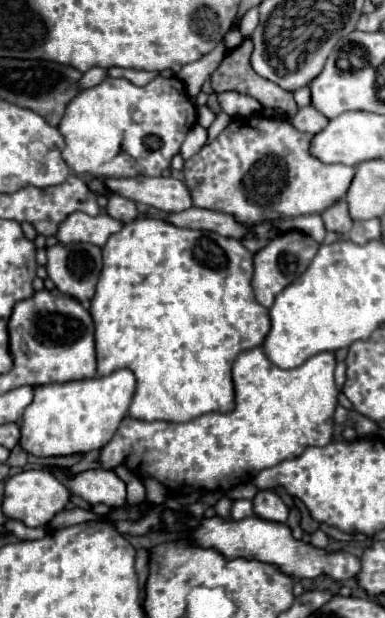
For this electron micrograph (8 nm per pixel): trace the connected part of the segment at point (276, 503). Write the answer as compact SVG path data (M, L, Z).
M258 491L256 497L252 499L252 505L254 505L254 513L260 519L284 523L288 517L288 507L284 505L284 501L276 491Z

